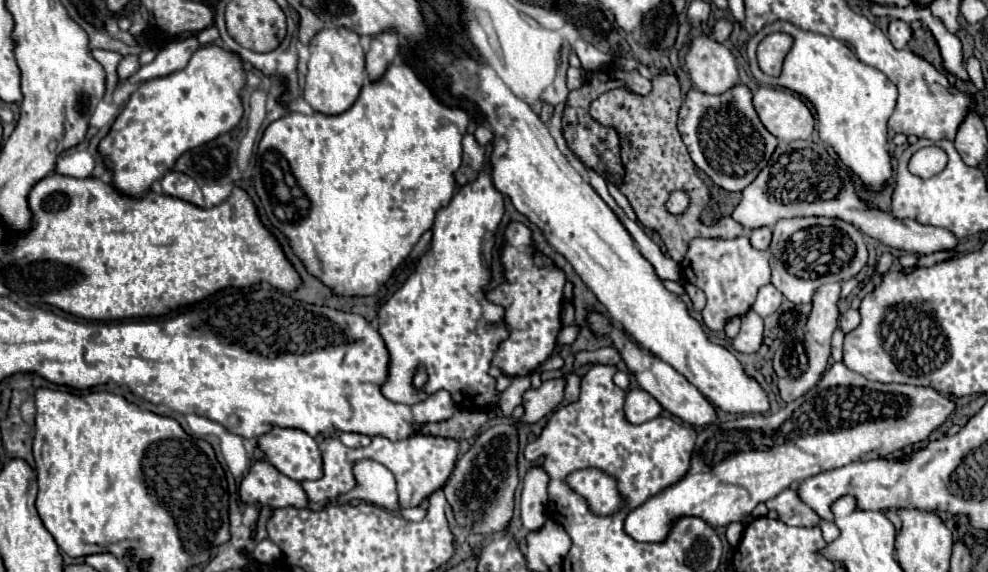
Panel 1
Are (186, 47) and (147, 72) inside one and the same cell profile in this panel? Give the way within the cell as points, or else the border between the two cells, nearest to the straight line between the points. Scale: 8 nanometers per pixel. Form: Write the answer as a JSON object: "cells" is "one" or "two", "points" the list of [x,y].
{"cells":"one","points":[[162,59]]}

